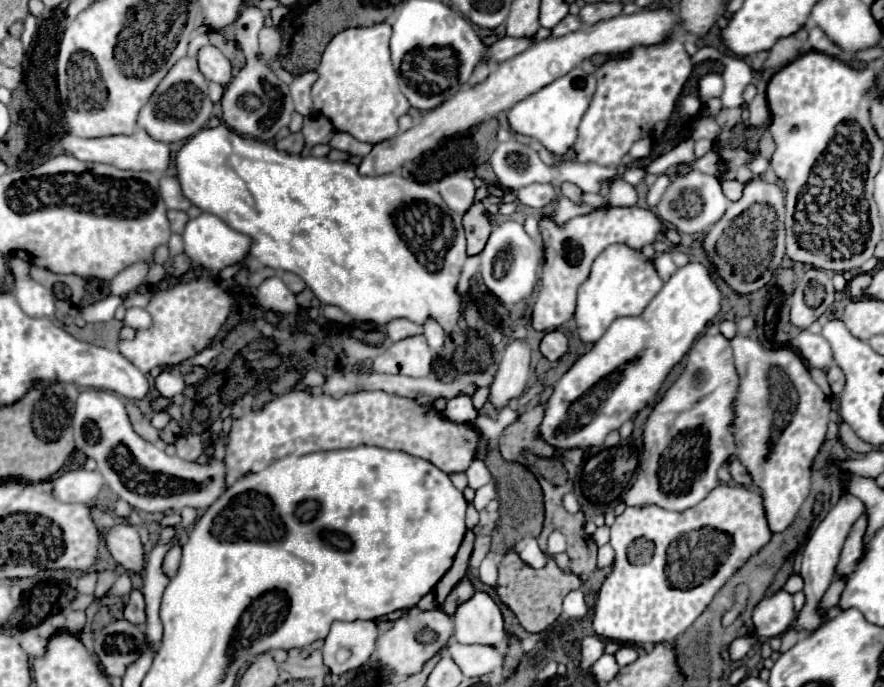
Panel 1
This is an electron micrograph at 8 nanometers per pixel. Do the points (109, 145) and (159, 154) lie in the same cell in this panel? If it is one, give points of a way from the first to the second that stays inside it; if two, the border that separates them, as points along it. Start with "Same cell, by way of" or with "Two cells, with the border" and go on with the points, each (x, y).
Same cell, by way of (134, 146)

